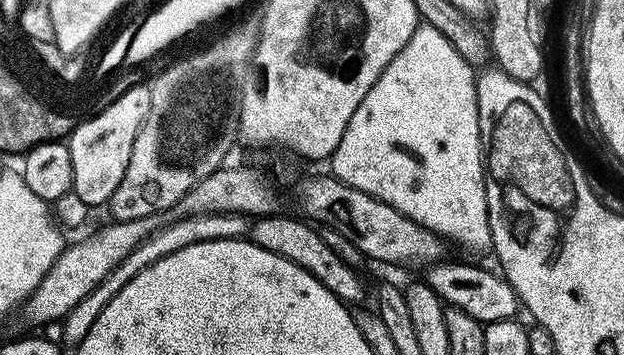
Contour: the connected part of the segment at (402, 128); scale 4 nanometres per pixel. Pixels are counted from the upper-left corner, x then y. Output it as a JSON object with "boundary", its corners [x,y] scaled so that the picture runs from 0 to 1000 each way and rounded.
{"boundary":[[[673,68],[671,79],[662,87],[655,121],[649,121],[649,132],[643,132],[643,144],[630,166],[630,177],[623,177],[623,189],[617,189],[611,223],[604,223],[604,234],[598,234],[598,245],[591,256],[591,268],[585,268],[579,301],[572,301],[572,313],[566,313],[566,335],[559,335],[559,358],[553,358],[553,380],[546,392],[546,403],[540,403],[540,425],[527,445],[527,468],[530,465],[529,485],[540,507],[553,513],[559,527],[572,527],[572,538],[585,538],[604,563],[623,572],[636,594],[643,594],[643,606],[649,606],[667,623],[675,639],[694,651],[704,670],[715,673],[718,682],[721,682],[720,676],[731,679],[739,699],[756,701],[758,710],[768,713],[772,701],[777,707],[787,701],[787,654],[780,603],[777,420],[771,406],[764,268],[761,265],[763,214],[764,206],[758,186],[745,166],[739,166],[739,155],[726,132],[726,121],[720,121],[720,110],[713,110],[713,99],[707,99],[707,87],[700,87],[700,76]]]}

